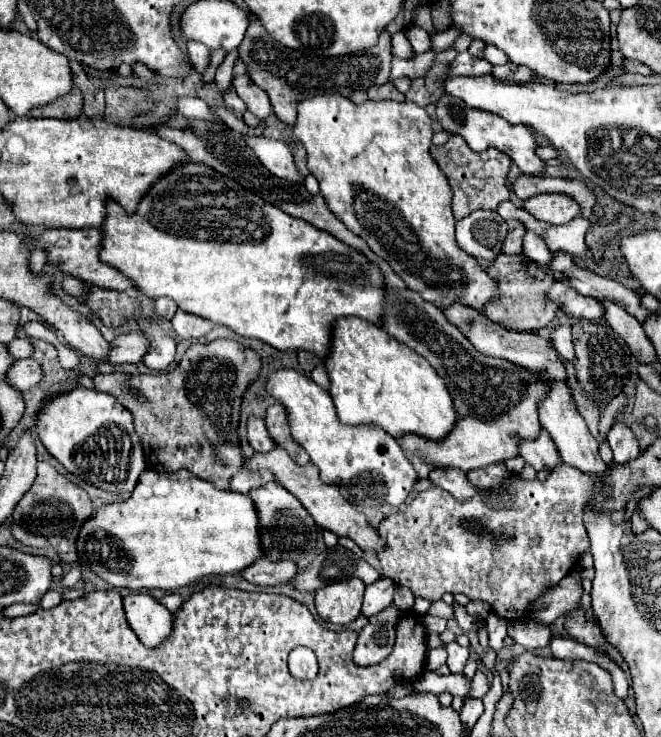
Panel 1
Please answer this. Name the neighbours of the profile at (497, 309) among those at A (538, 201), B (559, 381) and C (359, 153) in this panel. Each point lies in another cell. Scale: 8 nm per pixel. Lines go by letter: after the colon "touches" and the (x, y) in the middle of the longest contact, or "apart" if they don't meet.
A: apart
B: touches (509, 329)
C: touches (495, 287)

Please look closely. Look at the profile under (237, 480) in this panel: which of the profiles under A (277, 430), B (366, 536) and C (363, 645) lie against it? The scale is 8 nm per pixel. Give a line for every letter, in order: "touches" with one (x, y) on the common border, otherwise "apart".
A: apart
B: touches (259, 470)
C: apart

